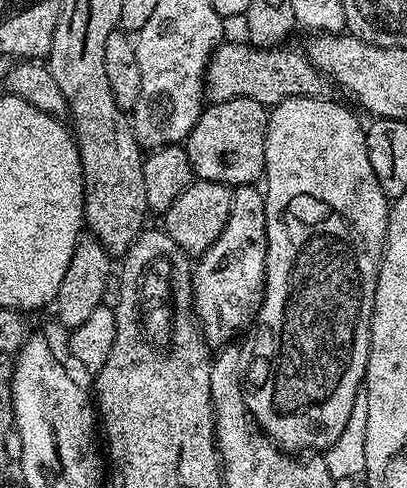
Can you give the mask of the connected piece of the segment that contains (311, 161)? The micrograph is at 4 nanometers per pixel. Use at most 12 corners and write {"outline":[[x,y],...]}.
{"outline":[[334,98],[270,108],[245,405],[288,453],[364,386],[389,200]]}

